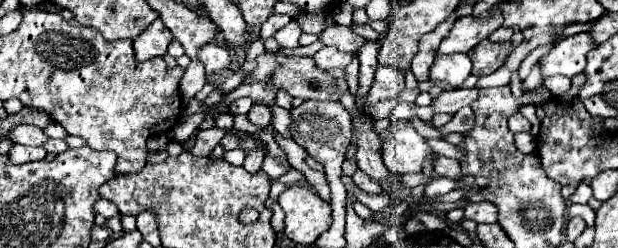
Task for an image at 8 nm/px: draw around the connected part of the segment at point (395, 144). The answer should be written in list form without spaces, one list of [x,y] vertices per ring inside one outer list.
[[[410,120],[392,122],[392,132],[394,132],[394,136],[390,140],[382,142],[382,158],[384,158],[384,162],[392,174],[402,176],[402,174],[412,174],[412,172],[422,172],[426,160],[430,160],[432,166],[436,164],[436,152],[430,148],[426,138],[422,138],[416,132],[416,128]]]

